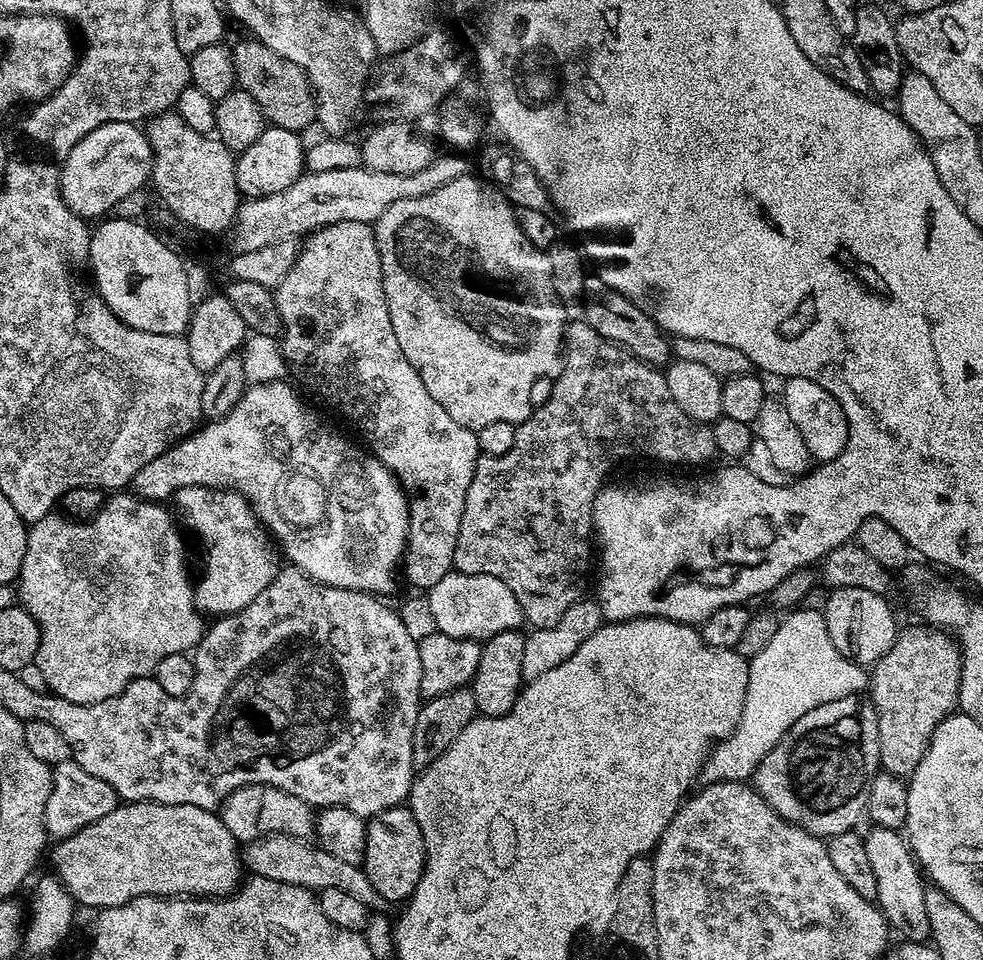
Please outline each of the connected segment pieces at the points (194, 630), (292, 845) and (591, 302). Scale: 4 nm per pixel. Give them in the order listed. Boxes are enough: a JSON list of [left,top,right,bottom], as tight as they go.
[[18,490,206,704],[242,836,386,910],[582,283,673,366]]

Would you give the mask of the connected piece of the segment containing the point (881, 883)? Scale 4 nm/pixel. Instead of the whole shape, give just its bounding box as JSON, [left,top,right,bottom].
[864,827,930,942]

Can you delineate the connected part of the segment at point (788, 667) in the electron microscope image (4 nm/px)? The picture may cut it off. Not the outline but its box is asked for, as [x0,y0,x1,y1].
[698,611,865,785]

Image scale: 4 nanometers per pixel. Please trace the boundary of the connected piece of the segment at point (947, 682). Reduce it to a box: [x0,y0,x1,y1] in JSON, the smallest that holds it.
[870,627,962,778]

